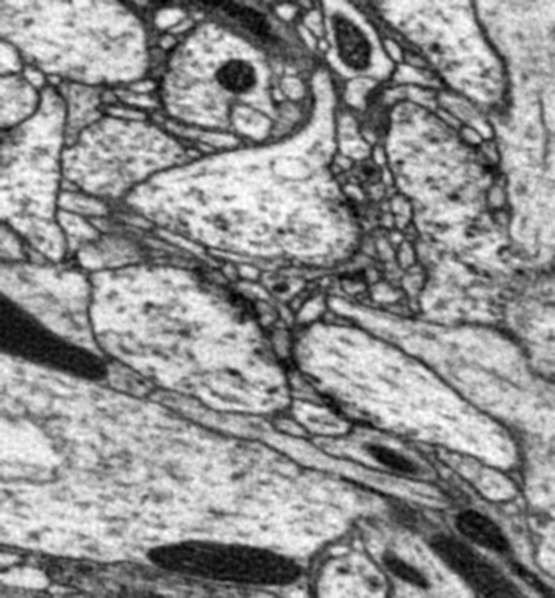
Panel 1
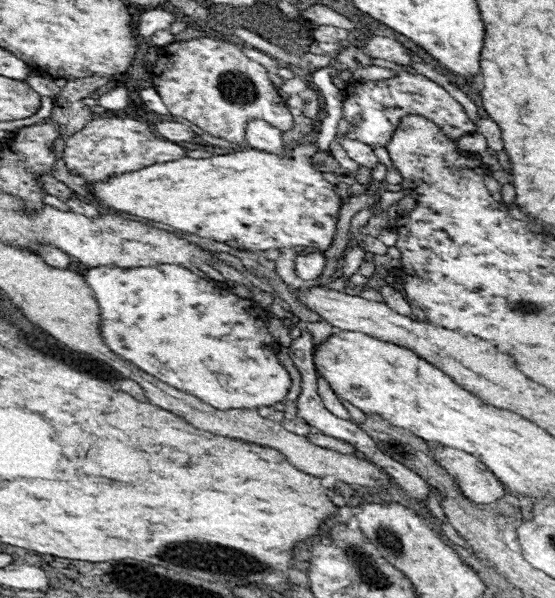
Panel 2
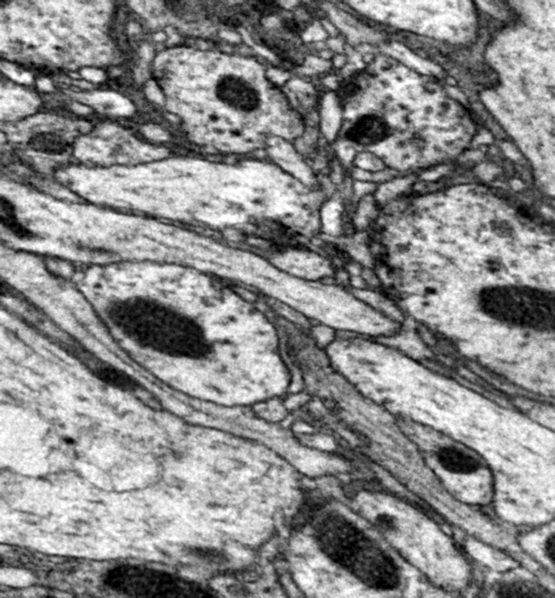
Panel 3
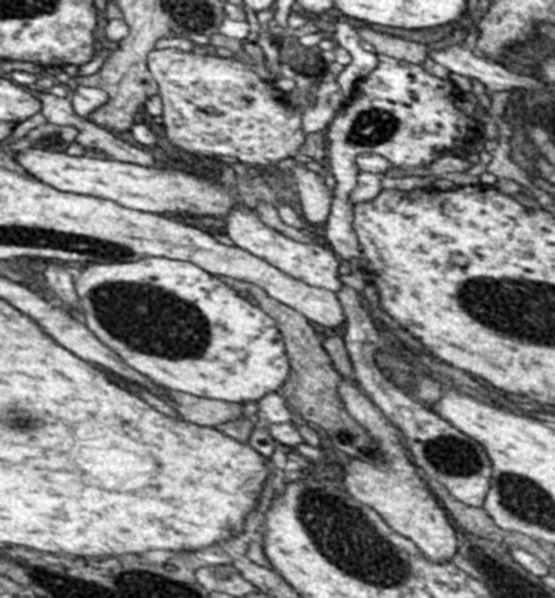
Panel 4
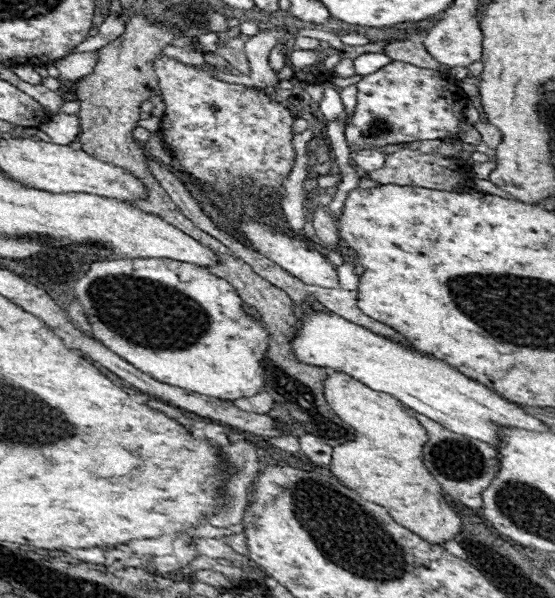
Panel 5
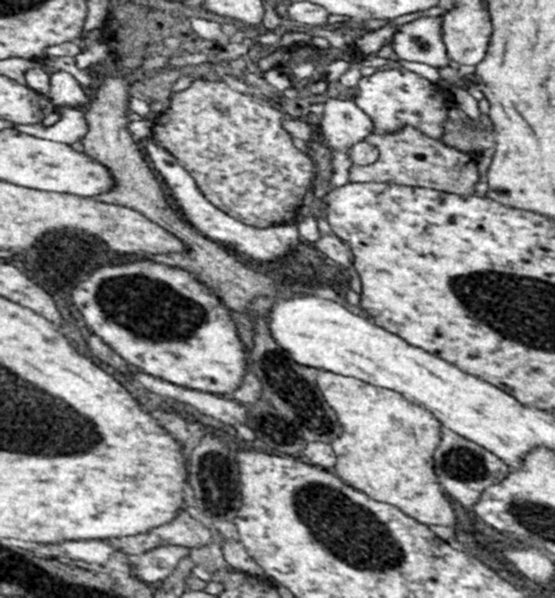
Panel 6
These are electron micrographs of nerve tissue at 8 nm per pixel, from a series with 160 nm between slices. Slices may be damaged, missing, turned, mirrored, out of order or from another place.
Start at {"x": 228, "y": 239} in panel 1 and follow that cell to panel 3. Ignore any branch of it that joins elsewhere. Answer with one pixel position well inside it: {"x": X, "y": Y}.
{"x": 256, "y": 195}

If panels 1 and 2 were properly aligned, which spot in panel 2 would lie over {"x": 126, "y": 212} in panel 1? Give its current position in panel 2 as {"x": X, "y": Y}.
{"x": 126, "y": 212}

